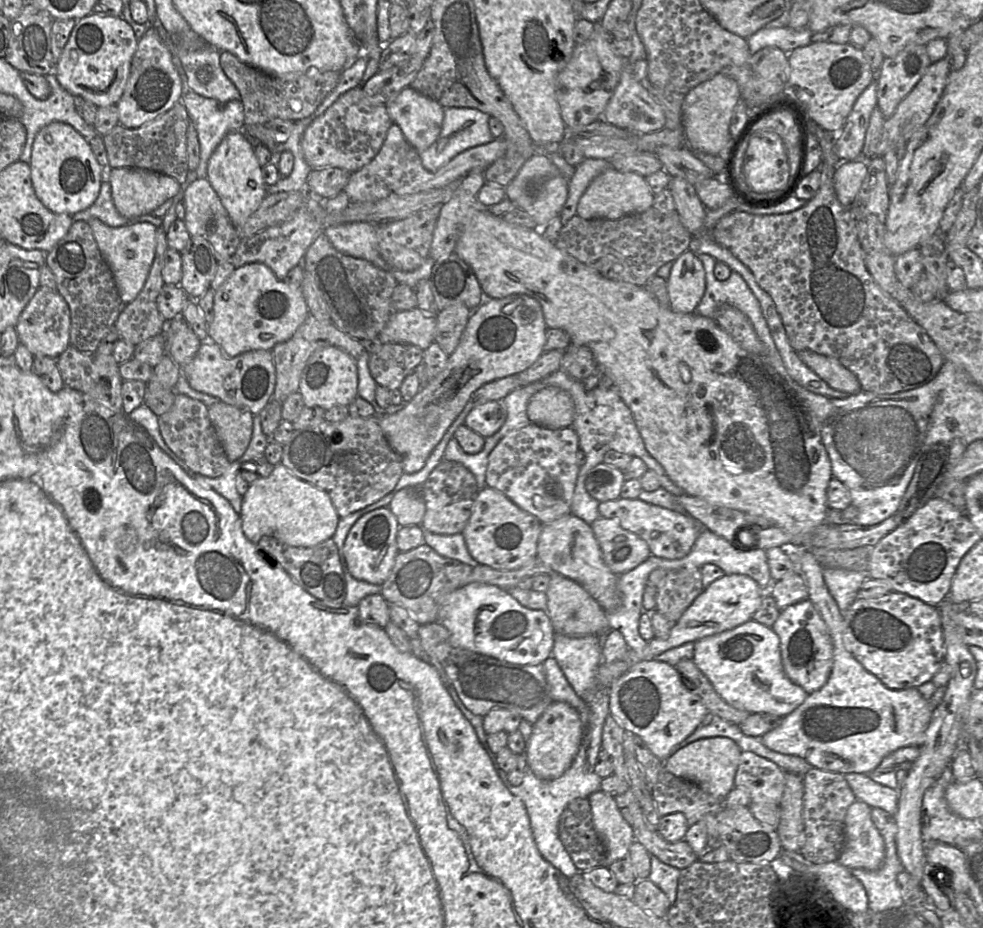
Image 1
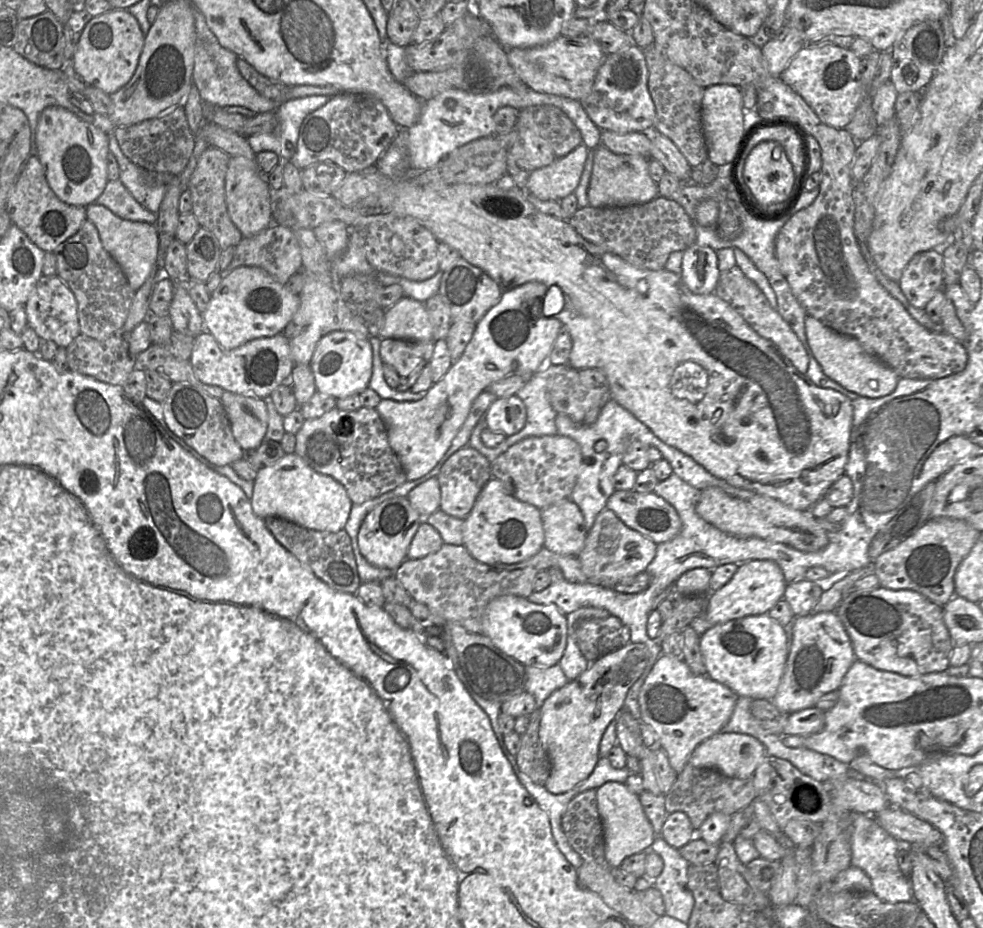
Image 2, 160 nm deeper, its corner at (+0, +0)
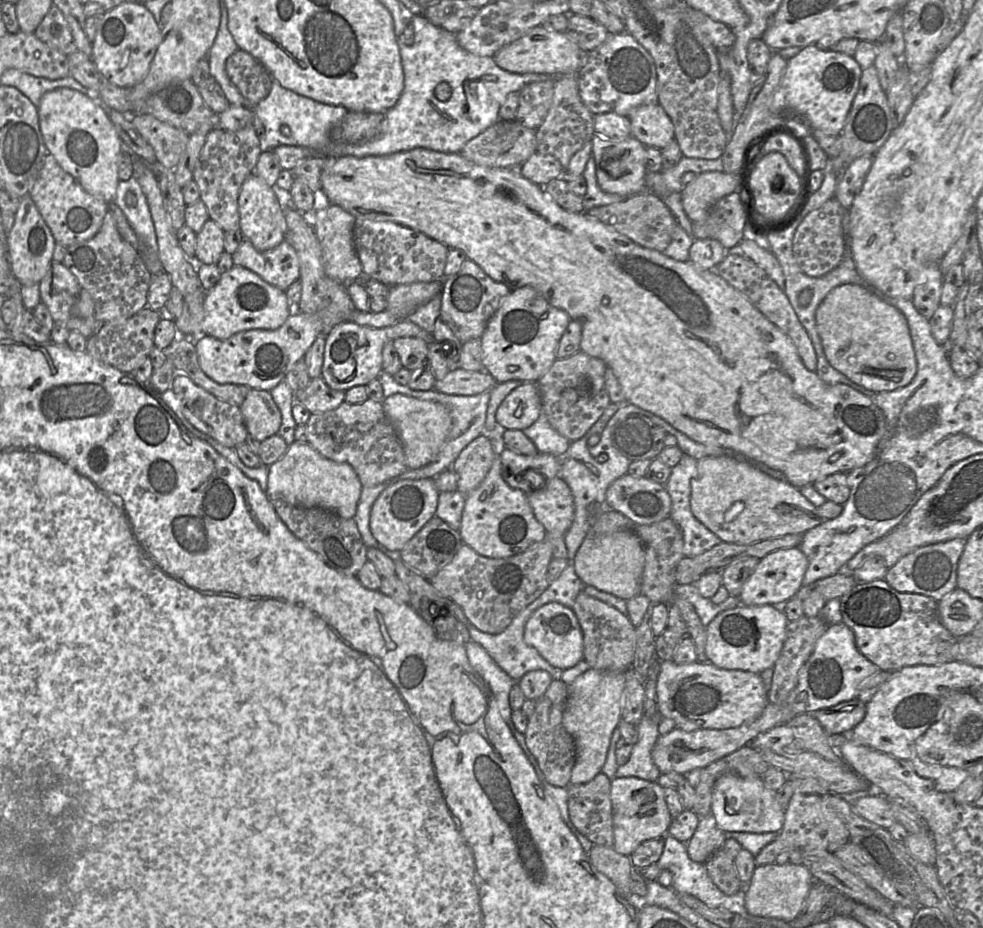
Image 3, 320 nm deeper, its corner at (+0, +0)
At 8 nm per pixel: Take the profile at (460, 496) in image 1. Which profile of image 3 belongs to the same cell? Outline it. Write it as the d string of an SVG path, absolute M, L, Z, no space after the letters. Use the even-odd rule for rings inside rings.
M486 434L470 442L451 466L457 476L457 491L467 495L477 488L489 472L494 457L491 441Z

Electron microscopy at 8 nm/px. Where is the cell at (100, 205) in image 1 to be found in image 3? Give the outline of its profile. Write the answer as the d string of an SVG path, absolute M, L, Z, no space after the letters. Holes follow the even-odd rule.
M132 176L125 181L119 180L114 204L122 210L136 233L147 269L152 275L160 273L163 269L158 254L154 223L146 196L135 177Z

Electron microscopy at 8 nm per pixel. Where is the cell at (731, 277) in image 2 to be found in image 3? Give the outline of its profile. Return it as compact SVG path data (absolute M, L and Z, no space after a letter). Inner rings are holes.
M726 253L714 269L728 284L741 292L769 321L786 334L795 344L799 356L809 371L817 368L817 355L811 338L799 321L784 290L767 273L744 255Z

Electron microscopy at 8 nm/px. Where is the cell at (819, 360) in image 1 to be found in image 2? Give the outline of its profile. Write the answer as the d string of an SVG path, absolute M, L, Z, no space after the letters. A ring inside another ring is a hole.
M812 316L805 320L806 338L823 372L846 390L867 398L891 394L900 377L888 366L868 354L853 337L839 334Z

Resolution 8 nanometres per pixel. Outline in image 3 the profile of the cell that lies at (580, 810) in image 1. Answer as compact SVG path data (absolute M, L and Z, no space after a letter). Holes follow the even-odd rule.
M600 772L587 783L567 787L570 821L590 842L604 847L613 847L611 781Z

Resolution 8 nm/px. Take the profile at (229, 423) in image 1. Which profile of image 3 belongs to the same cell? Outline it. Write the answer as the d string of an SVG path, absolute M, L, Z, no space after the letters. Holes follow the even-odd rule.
M250 389L239 408L250 436L262 442L277 434L281 412L269 391Z

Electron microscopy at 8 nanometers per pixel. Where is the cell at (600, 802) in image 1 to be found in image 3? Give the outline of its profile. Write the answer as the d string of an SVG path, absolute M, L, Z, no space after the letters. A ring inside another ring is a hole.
M620 777L611 781L613 812L613 848L619 854L630 856L644 841L667 834L673 820L668 809L664 788L656 781L637 777Z

